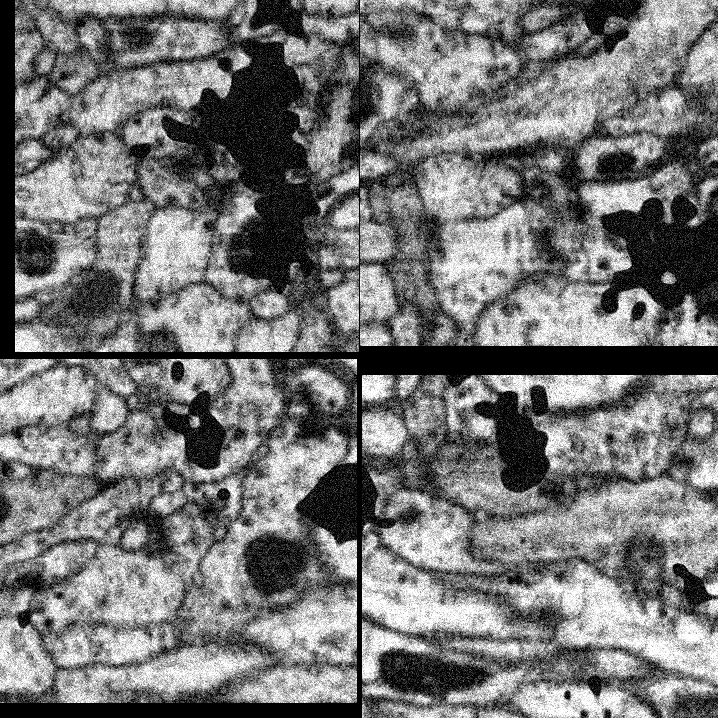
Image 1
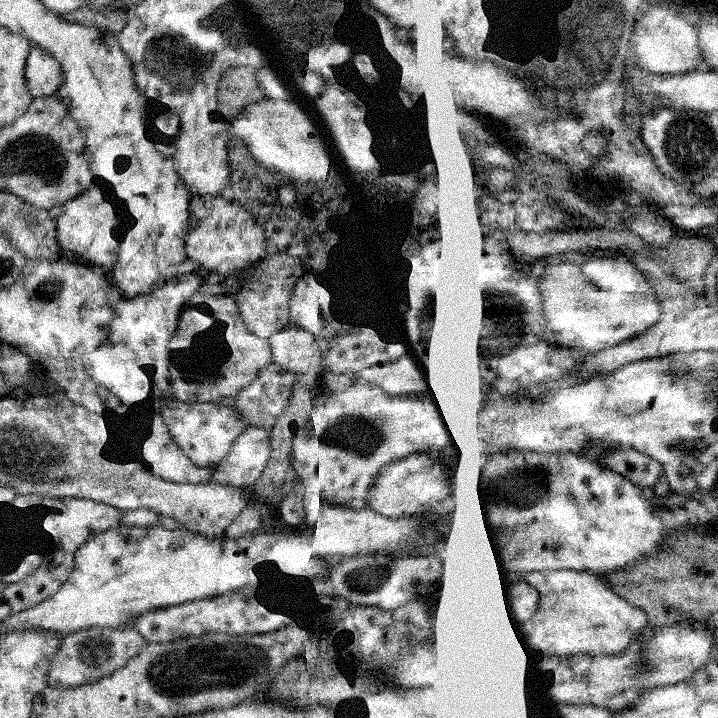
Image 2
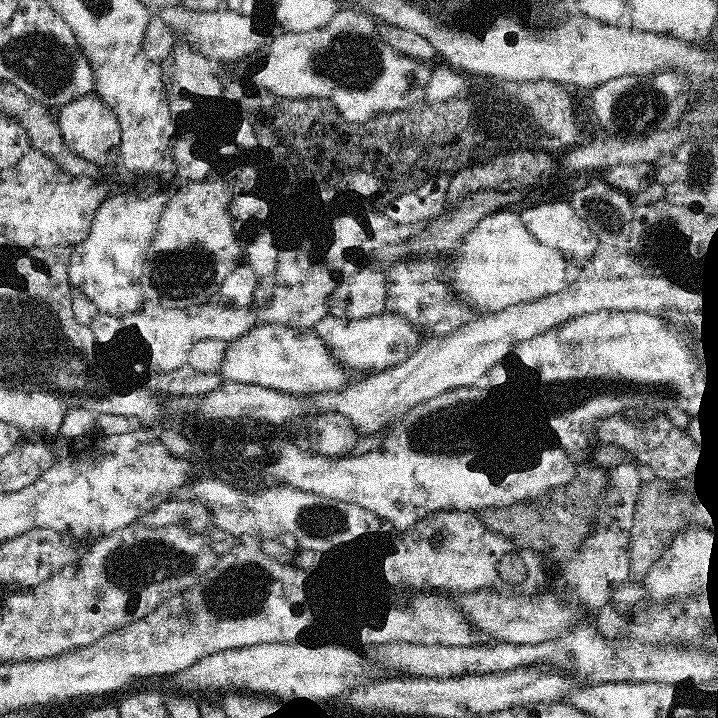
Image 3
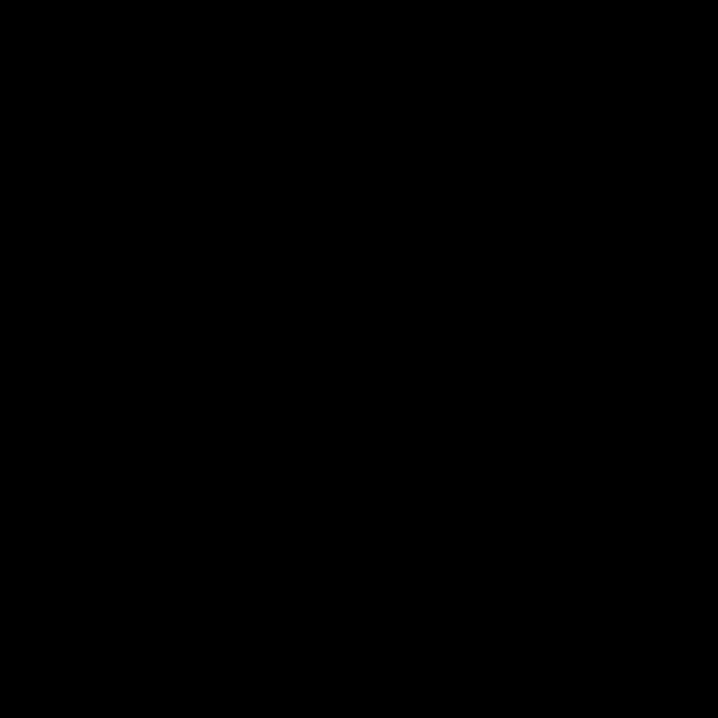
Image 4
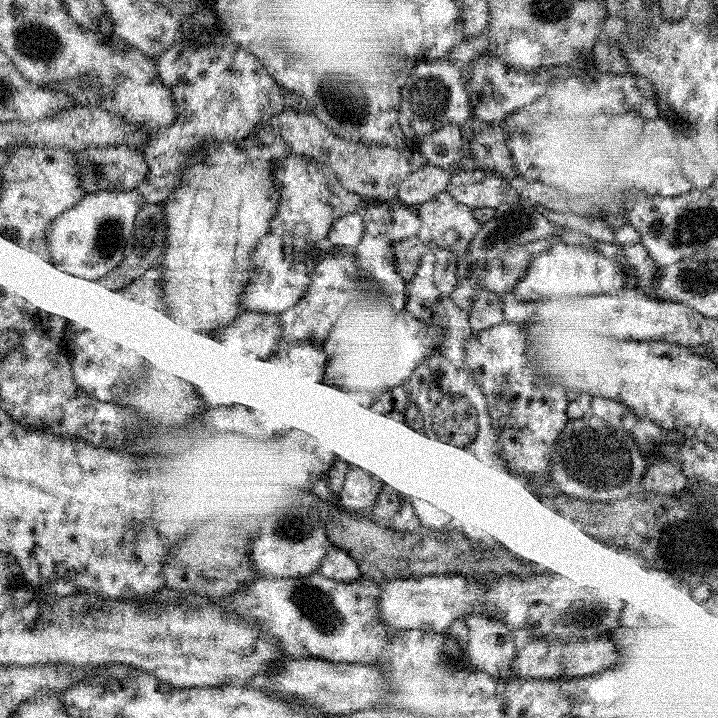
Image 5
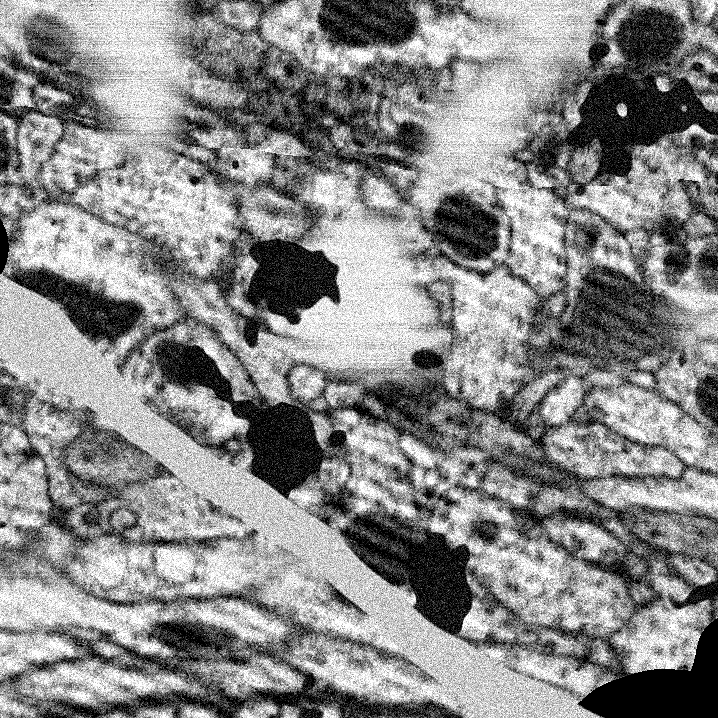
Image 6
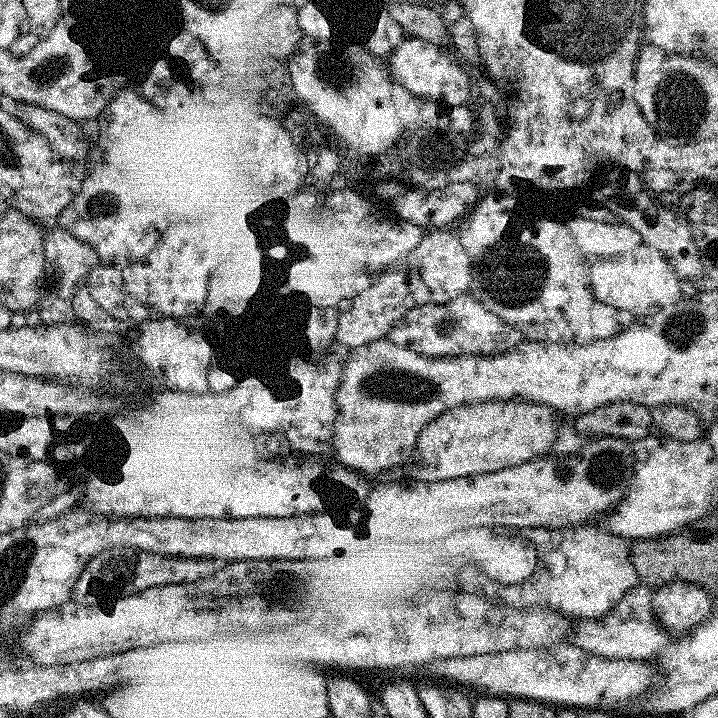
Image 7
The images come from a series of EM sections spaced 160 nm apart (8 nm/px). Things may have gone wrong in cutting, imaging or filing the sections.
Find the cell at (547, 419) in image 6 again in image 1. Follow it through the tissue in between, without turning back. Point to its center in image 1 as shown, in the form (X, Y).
(109, 413)

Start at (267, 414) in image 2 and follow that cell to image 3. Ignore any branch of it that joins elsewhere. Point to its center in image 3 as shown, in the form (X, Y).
(238, 291)

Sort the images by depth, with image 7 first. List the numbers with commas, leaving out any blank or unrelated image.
7, 2, 3, 6, 1, 5

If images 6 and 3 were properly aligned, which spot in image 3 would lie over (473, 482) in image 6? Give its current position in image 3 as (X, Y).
(150, 512)

